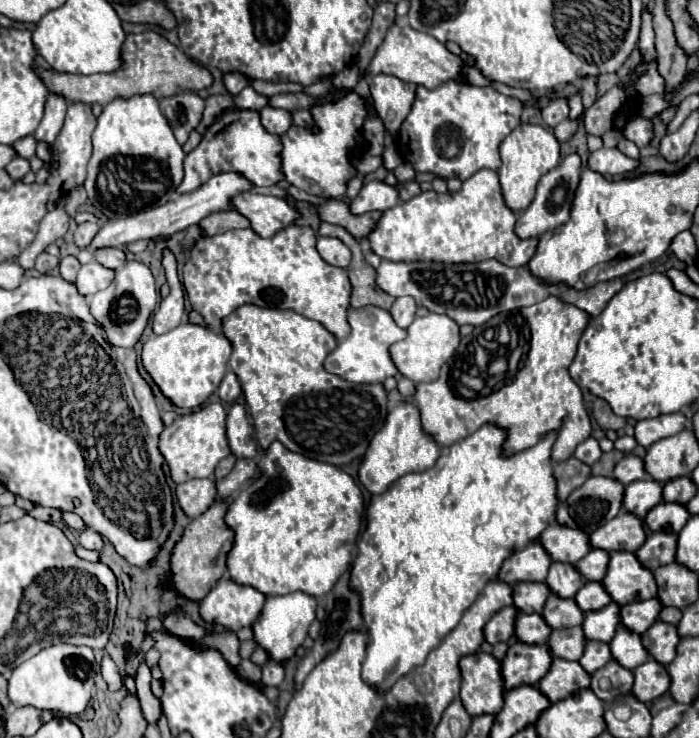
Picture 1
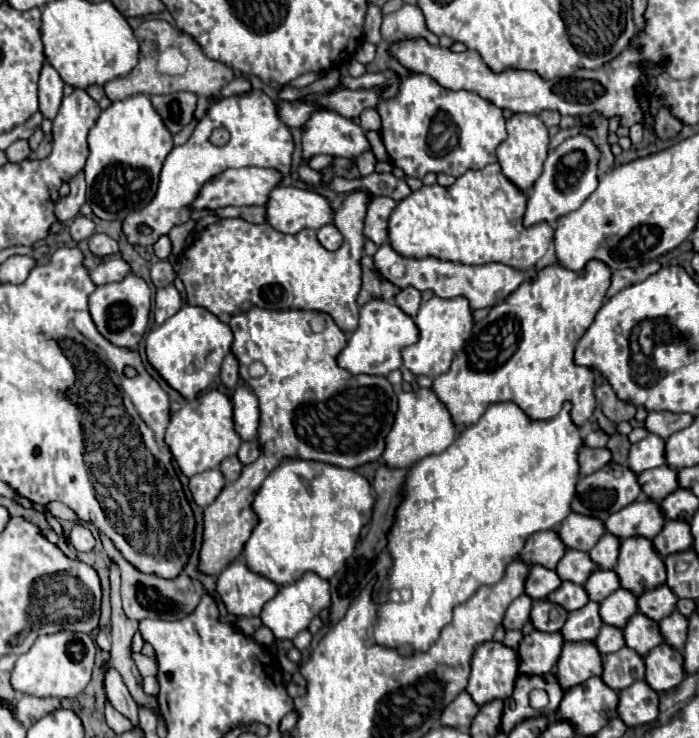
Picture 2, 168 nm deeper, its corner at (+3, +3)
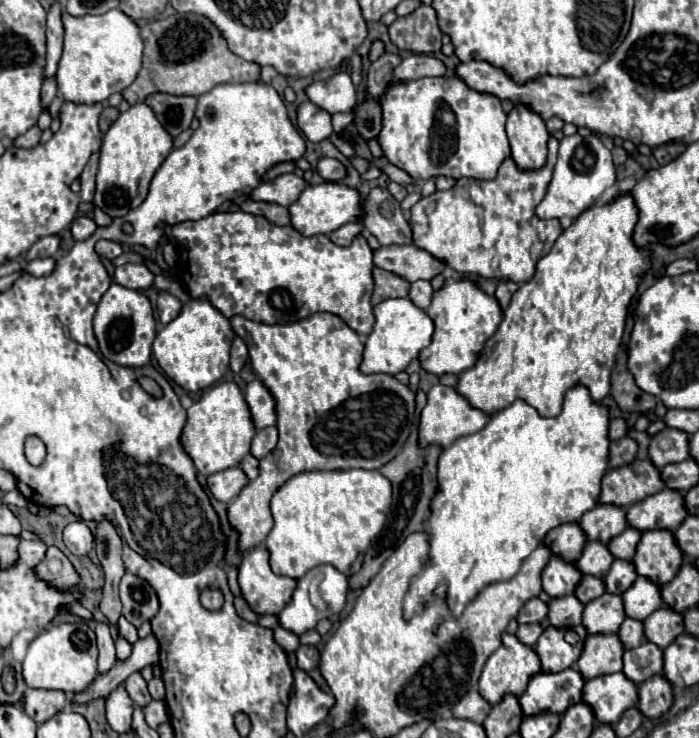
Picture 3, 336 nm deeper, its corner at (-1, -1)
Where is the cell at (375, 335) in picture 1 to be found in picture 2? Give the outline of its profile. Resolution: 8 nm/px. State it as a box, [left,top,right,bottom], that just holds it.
[338,300,418,376]

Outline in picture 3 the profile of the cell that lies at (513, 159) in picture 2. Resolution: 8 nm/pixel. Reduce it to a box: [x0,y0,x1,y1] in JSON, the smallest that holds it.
[506,106,550,170]

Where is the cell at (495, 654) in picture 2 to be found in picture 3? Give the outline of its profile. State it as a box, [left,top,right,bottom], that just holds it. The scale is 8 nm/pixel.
[480,634,540,704]

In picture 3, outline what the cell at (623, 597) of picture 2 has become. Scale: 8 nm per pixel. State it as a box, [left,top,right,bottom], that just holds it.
[622,576,664,620]

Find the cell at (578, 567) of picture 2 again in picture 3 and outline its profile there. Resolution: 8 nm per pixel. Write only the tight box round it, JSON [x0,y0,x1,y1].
[576,542,614,578]

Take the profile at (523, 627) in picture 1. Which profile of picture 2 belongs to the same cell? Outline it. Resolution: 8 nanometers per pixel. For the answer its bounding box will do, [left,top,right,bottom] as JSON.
[530,600,566,632]

